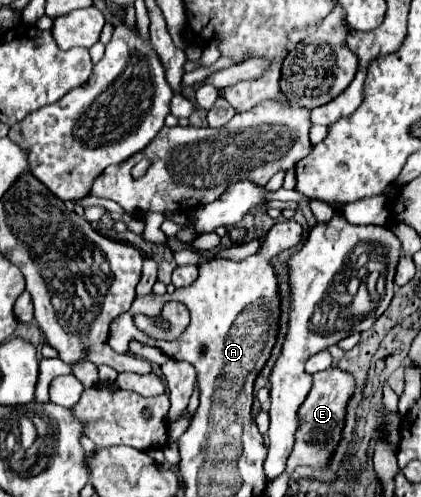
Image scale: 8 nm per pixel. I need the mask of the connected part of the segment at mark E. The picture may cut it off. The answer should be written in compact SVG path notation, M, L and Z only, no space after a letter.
M330 367L326 371L312 375L312 389L298 411L300 427L296 431L296 443L288 457L288 467L294 471L298 465L308 465L314 469L326 469L328 459L342 437L344 409L354 393L354 377L346 371Z

